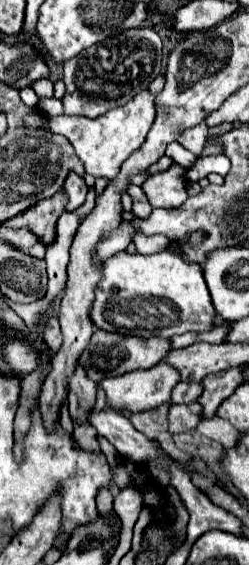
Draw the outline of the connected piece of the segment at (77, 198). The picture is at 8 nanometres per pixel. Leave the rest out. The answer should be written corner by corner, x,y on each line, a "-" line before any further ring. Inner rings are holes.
71,171
65,179
65,185
63,189
67,191
69,195
69,203
67,203
67,211
73,211
77,207
83,205
85,201
85,195
87,195
87,185
85,185
85,179
81,179
81,175
77,175
75,171

